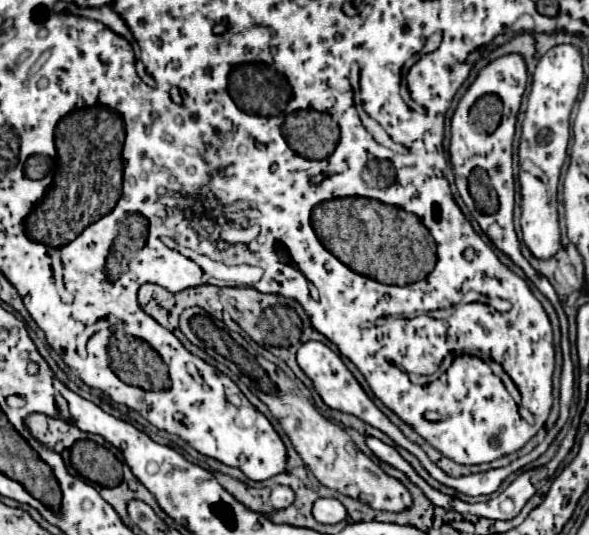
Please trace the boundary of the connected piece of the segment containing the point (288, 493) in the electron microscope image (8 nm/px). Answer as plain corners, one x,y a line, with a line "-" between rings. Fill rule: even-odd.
274,486
270,494
270,504
274,508
288,508
294,502
294,492
288,486

